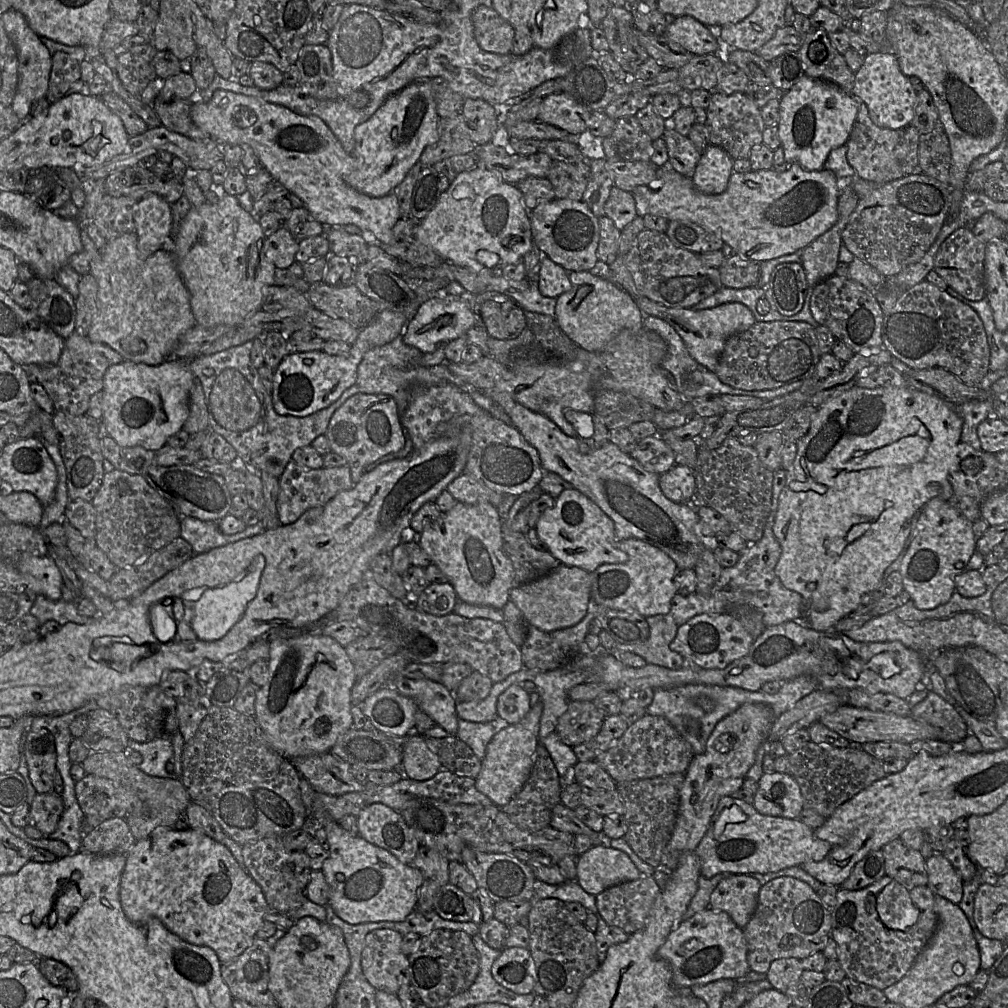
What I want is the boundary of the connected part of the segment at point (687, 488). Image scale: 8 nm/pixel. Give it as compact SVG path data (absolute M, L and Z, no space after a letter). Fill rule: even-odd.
M675 464L669 471L659 475L659 486L669 500L680 504L689 503L696 492L693 470Z

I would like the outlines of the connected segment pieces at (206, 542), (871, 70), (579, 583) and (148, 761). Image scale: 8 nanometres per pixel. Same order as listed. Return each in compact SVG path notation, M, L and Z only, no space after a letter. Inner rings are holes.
M181 517L180 521L180 536L192 546L195 554L206 553L211 549L225 546L266 531L260 521L253 526L247 526L243 531L236 534L222 533L218 522L201 521L193 517Z
M894 54L866 55L862 66L855 72L851 95L867 106L870 119L878 127L896 130L911 125L915 115L917 92L913 89L909 78L901 72Z
M564 564L532 582L516 584L510 591L510 599L521 610L526 623L548 633L579 623L587 614L590 597L591 573Z
M159 736L145 743L129 739L128 746L123 751L128 755L131 751L139 752L143 756L143 761L137 767L147 775L180 780L175 773L166 770L166 764L173 756L170 737Z

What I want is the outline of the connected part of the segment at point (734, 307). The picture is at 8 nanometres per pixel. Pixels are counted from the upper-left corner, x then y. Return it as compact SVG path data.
M634 297L638 308L645 316L654 316L666 321L684 341L690 355L701 365L715 372L726 340L748 330L756 323L750 309L741 303L727 303L714 308L693 311L690 308L669 308L646 297Z

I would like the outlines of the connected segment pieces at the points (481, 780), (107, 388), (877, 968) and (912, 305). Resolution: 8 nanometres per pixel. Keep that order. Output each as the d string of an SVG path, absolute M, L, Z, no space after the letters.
M540 700L520 722L498 730L487 746L481 771L475 779L476 788L500 808L512 800L530 776L540 743L538 734L542 712L543 702Z
M173 356L159 365L126 360L111 365L104 375L103 415L100 420L106 434L122 447L141 446L148 450L157 450L164 446L169 437L183 428L189 415L190 392L195 380L189 368L192 359L181 359Z
M884 875L880 880L860 890L838 888L836 904L831 908L831 938L838 946L838 957L846 977L884 990L900 980L912 967L917 956L933 936L938 924L935 894L928 885L909 890L910 897L919 909L917 922L906 931L887 928L879 919L876 898L892 881Z
M923 281L904 291L882 324L883 347L912 369L943 368L968 385L979 385L990 372L990 349L983 323L974 309L936 285Z

